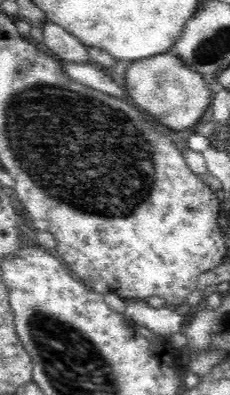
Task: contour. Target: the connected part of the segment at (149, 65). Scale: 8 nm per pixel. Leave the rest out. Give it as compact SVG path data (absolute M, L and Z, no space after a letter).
M171 51L132 62L124 73L123 86L132 102L174 132L192 129L211 104L212 92L206 87L202 75L182 62L181 56Z

